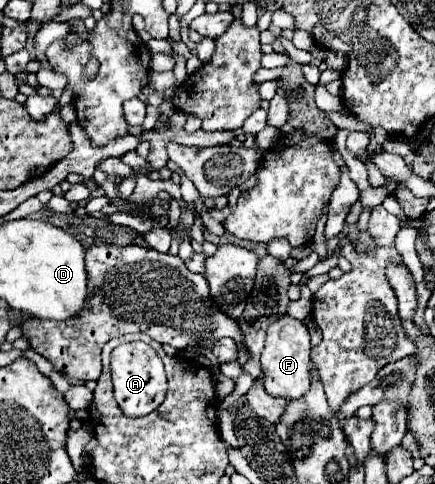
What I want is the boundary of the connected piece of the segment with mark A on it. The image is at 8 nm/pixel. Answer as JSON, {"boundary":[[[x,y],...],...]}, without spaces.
{"boundary":[[[129,342],[121,344],[111,354],[111,382],[113,382],[113,394],[129,418],[141,418],[145,414],[151,414],[151,410],[157,410],[167,394],[167,376],[163,370],[163,362],[157,356],[157,352],[145,344],[145,342]]]}

